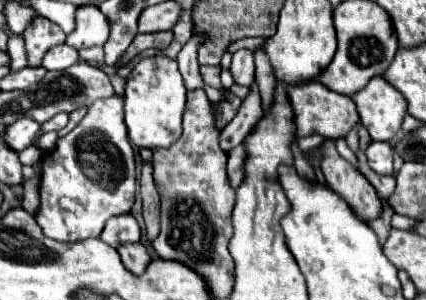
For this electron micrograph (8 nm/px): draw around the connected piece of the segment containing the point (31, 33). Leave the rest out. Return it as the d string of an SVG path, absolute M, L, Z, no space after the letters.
M37 17L33 19L25 33L25 49L27 49L27 61L31 67L39 67L41 65L41 57L55 45L65 43L65 33L59 25L51 23L45 17Z

